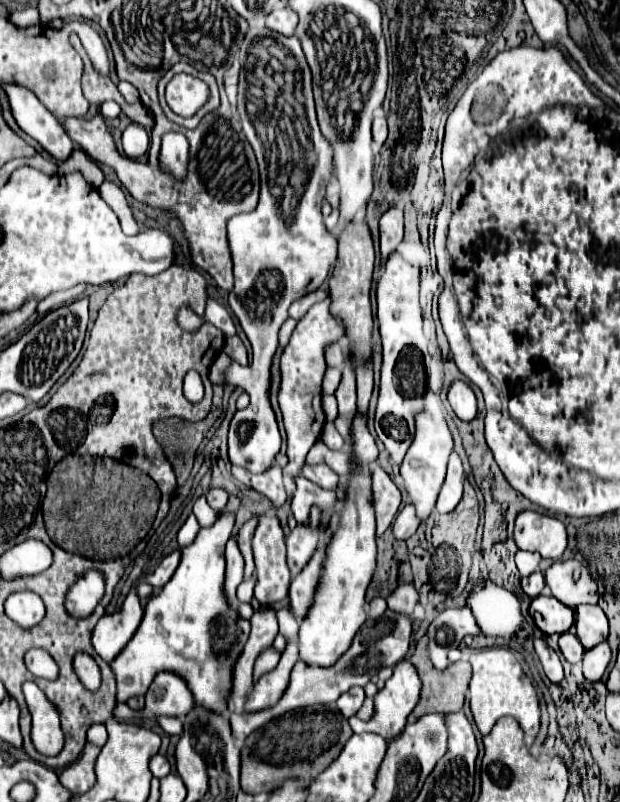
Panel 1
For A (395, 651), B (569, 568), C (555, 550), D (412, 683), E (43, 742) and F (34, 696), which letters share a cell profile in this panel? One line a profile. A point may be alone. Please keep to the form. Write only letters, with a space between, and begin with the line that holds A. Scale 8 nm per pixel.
A
B
C
D
E F

